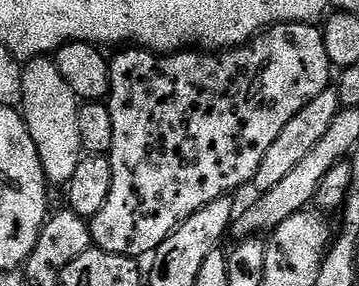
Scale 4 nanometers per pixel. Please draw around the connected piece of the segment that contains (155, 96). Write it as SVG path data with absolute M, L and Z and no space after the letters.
M282 22L279 26L271 26L259 34L253 35L243 46L235 46L232 50L217 52L202 52L197 48L186 48L171 54L155 54L152 50L140 48L121 48L117 55L109 58L109 96L107 105L111 112L111 128L115 128L115 140L111 144L107 155L111 164L111 196L107 196L107 204L89 222L89 231L93 237L93 246L103 252L111 252L128 258L144 259L143 256L152 255L154 250L167 240L176 230L180 222L187 221L192 214L199 212L211 200L222 196L232 195L232 190L240 186L248 187L252 183L255 172L259 172L259 163L263 156L267 156L267 148L275 144L279 132L287 128L288 122L307 108L319 92L330 89L329 73L331 67L327 56L325 31L320 25L307 22Z

